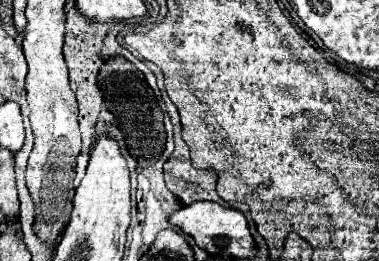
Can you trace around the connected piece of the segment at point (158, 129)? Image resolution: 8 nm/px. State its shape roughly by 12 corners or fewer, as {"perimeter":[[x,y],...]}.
{"perimeter":[[123,56],[105,60],[97,86],[127,150],[157,162],[163,112]]}

